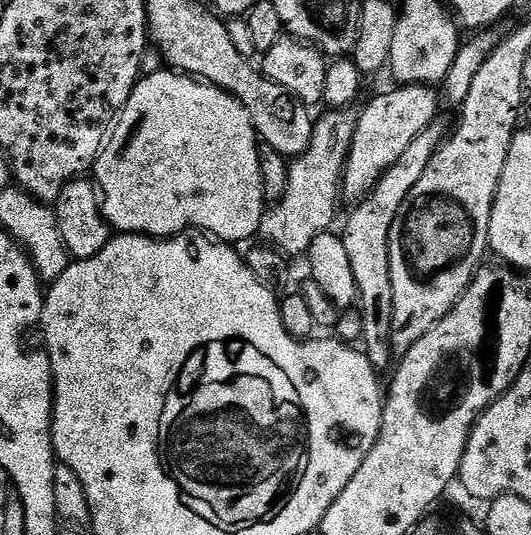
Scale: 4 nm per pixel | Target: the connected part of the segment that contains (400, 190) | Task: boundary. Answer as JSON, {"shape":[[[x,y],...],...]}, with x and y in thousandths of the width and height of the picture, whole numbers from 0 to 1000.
{"shape":[[[821,232],[800,239],[800,247],[793,247],[793,254],[785,254],[778,269],[770,269],[770,277],[763,277],[755,299],[748,299],[748,307],[740,307],[740,314],[725,321],[725,329],[702,350],[699,361],[663,391],[669,394],[655,404],[653,424],[642,430],[650,471],[657,471],[657,493],[665,501],[665,523],[672,523],[676,540],[672,578],[684,600],[682,645],[691,671],[714,695],[721,695],[729,682],[734,686],[736,669],[740,671],[740,523],[733,501],[733,434],[778,344],[793,336],[800,314],[808,314],[808,303],[838,264],[831,236]]]}

